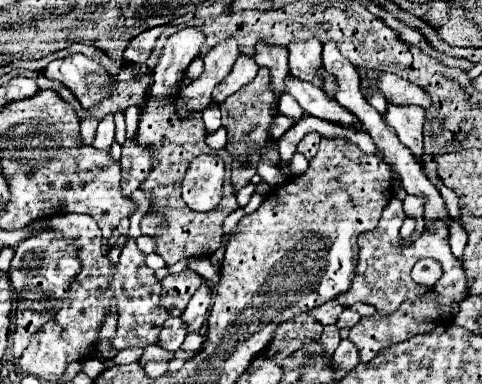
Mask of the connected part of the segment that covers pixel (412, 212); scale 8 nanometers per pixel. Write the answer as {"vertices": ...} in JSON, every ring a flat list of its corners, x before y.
{"vertices":[[406,196,406,200,404,200,404,212,408,216,414,216,414,218,422,220,422,208,424,208,424,200,420,196]]}

